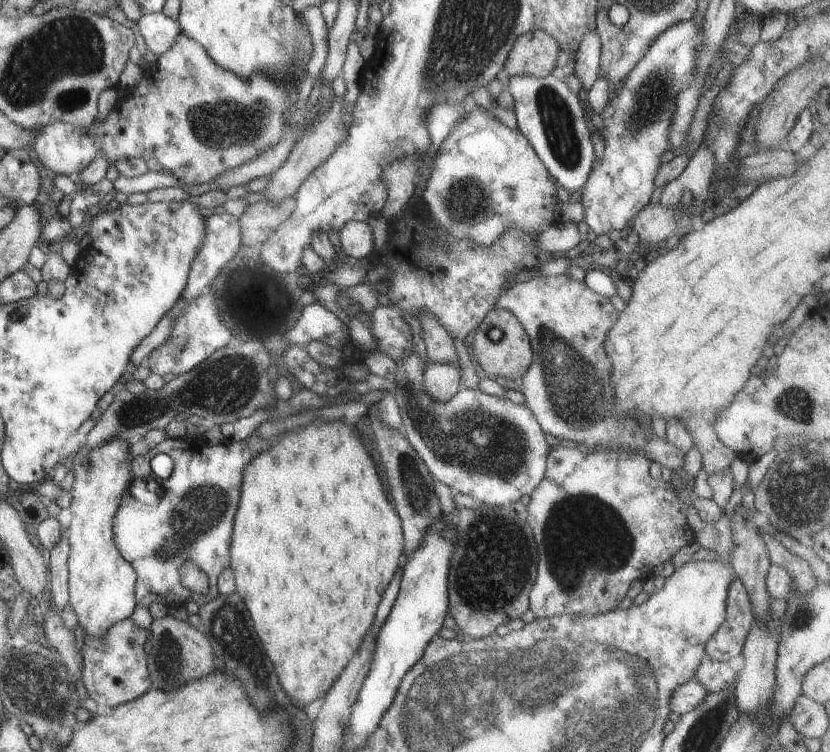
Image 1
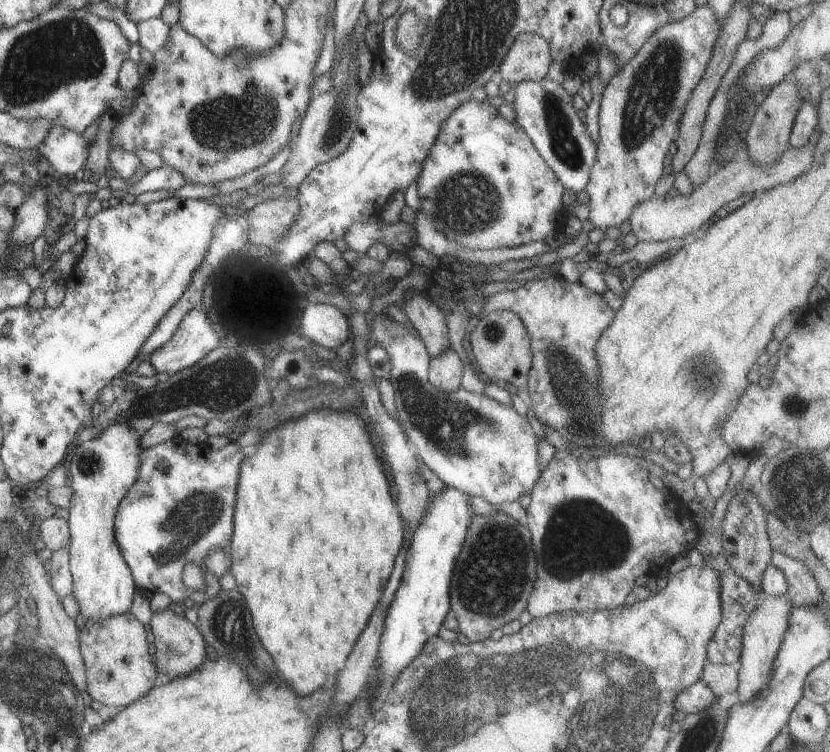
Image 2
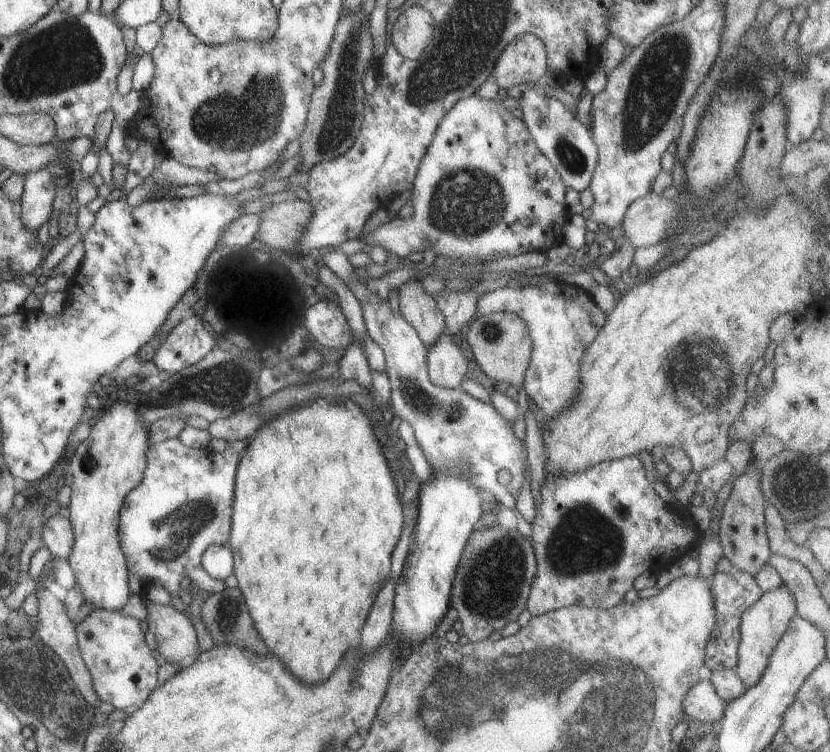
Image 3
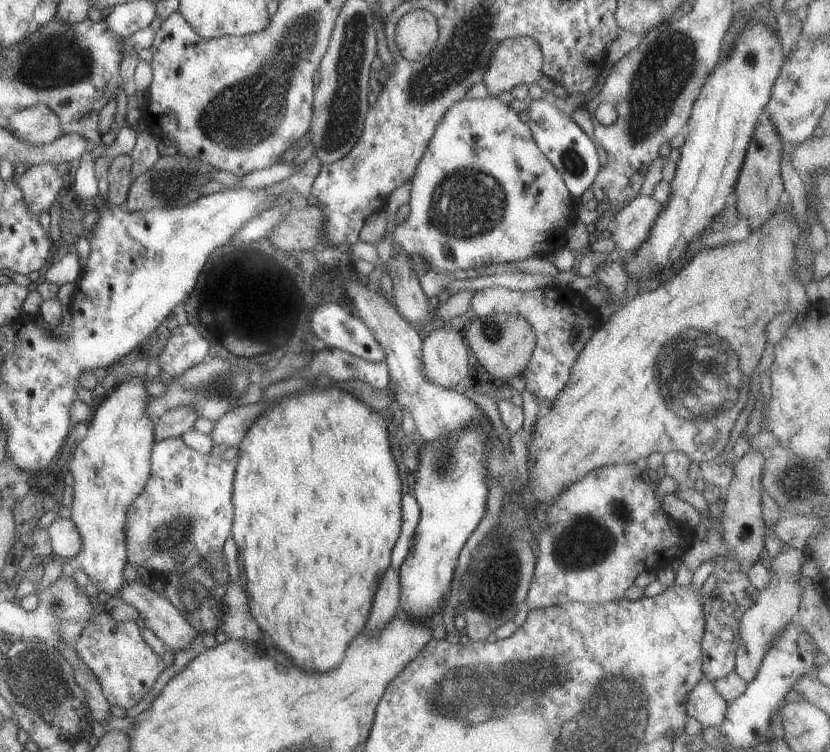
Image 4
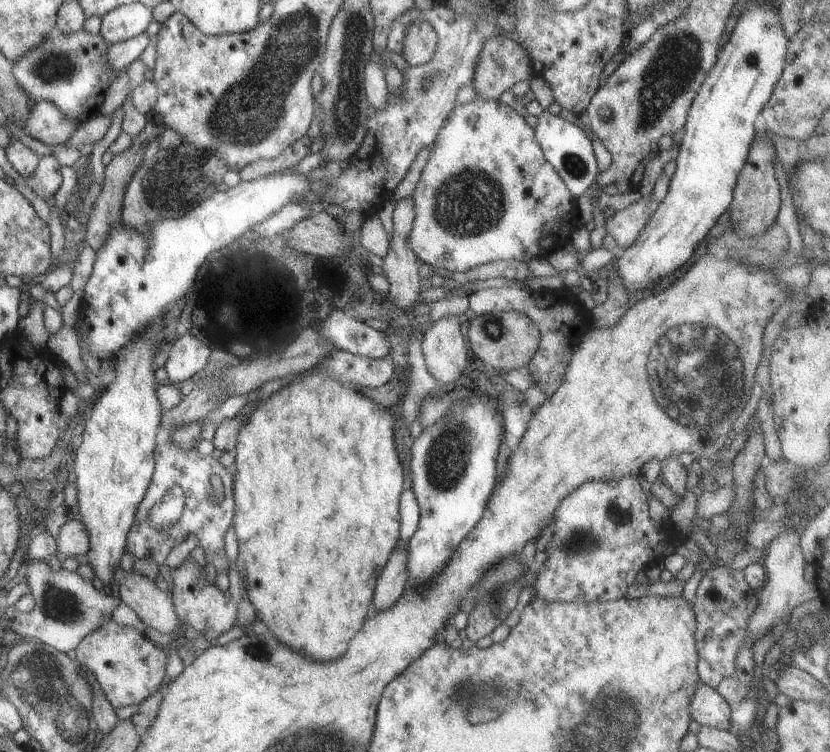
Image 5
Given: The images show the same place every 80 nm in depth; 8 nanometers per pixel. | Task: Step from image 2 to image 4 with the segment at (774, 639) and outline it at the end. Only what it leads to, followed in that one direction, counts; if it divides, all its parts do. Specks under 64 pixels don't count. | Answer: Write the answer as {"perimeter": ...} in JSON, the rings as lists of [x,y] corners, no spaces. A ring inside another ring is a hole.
{"perimeter":[[[786,544],[781,552],[777,552],[777,556],[773,560],[765,561],[771,572],[771,580],[763,590],[759,591],[755,603],[747,608],[739,618],[739,643],[735,652],[734,672],[746,684],[757,675],[772,638],[795,619],[799,596],[801,596],[801,588],[799,588],[797,580],[799,580],[799,568],[804,563],[802,554],[802,551],[789,548]]]}

